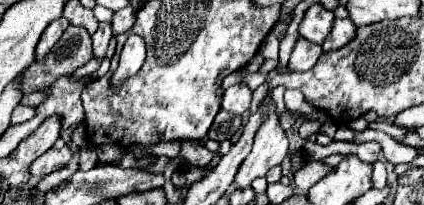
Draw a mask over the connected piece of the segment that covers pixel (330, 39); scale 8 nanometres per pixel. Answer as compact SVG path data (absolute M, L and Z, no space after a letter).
M336 19L334 25L332 25L330 35L322 43L322 49L324 51L340 49L340 47L348 45L348 41L352 41L354 35L356 35L356 25L350 19Z

